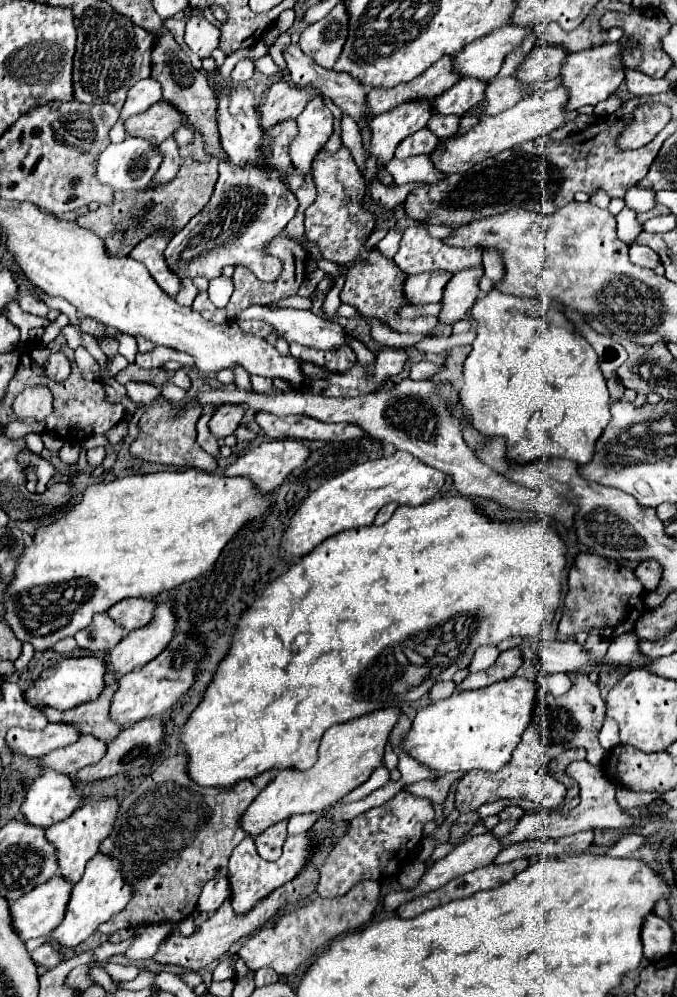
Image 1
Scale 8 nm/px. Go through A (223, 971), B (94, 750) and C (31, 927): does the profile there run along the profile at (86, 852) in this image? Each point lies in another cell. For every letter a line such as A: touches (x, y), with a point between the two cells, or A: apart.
A: apart
B: apart
C: touches (65, 878)

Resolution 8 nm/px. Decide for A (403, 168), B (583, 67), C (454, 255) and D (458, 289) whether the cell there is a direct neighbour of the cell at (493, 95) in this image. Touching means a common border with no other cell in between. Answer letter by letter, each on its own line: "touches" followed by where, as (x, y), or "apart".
A: apart
B: apart
C: apart
D: apart

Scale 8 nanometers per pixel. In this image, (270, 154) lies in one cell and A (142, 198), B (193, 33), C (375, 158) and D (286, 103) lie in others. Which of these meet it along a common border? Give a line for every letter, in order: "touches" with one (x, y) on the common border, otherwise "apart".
A: touches (193, 216)
B: apart
C: apart
D: touches (279, 122)

